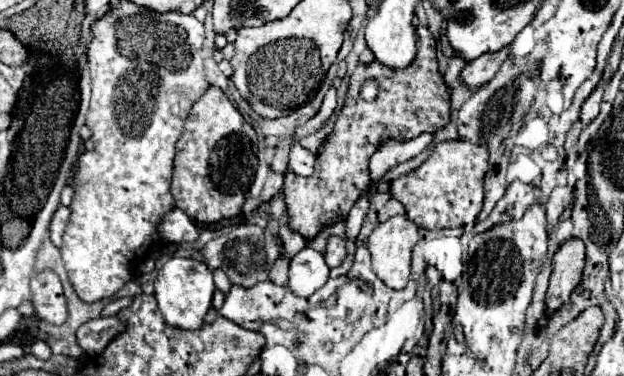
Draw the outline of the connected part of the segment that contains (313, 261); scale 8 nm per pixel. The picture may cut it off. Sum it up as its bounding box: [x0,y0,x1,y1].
[288,248,330,298]

